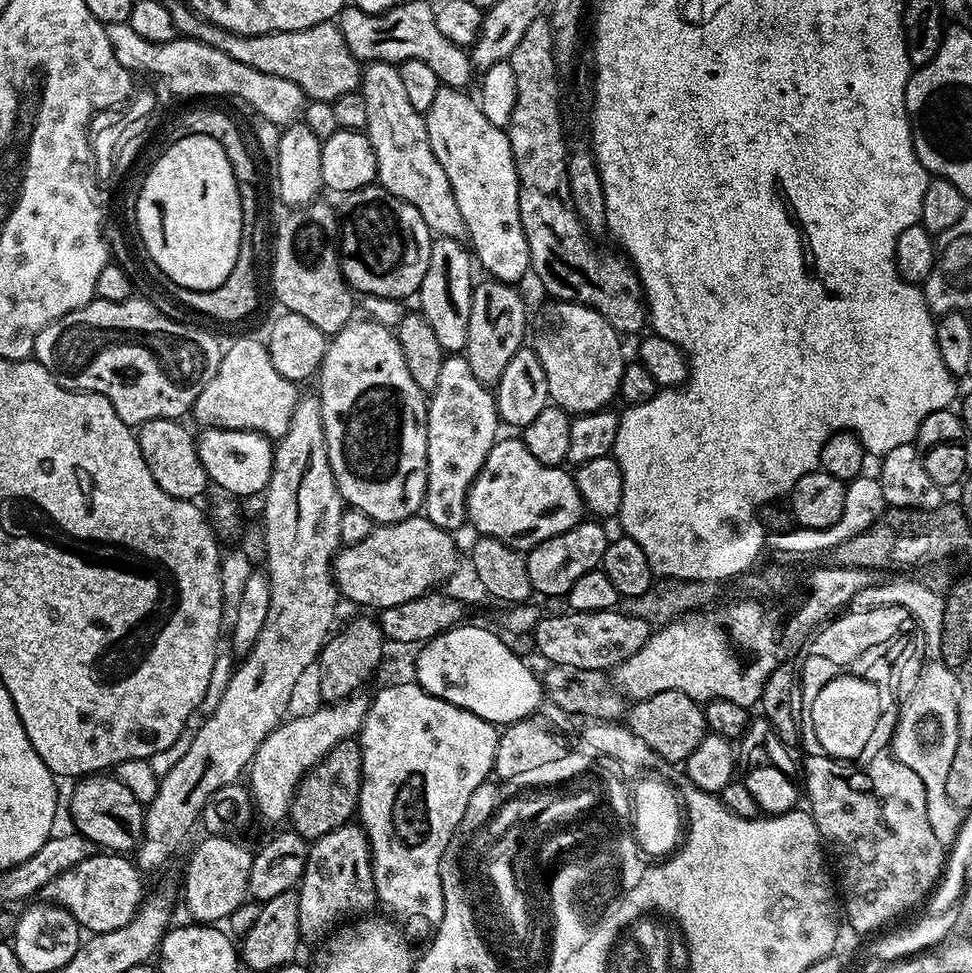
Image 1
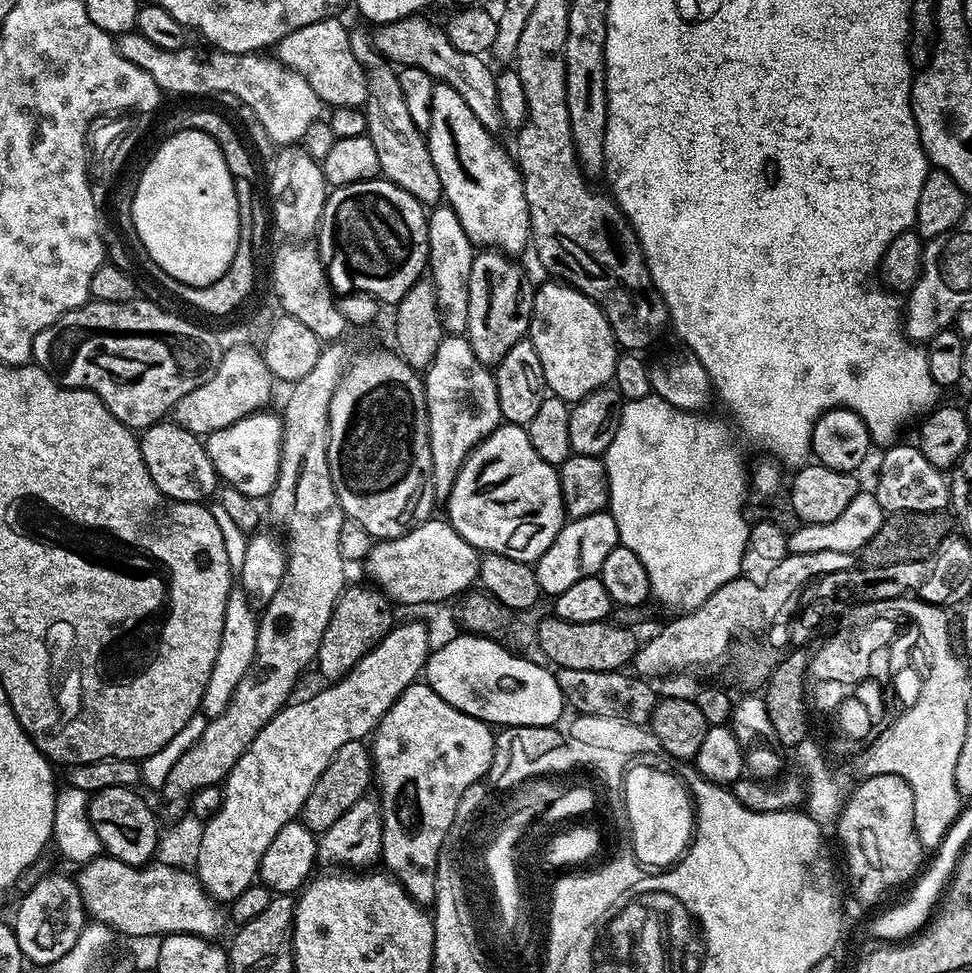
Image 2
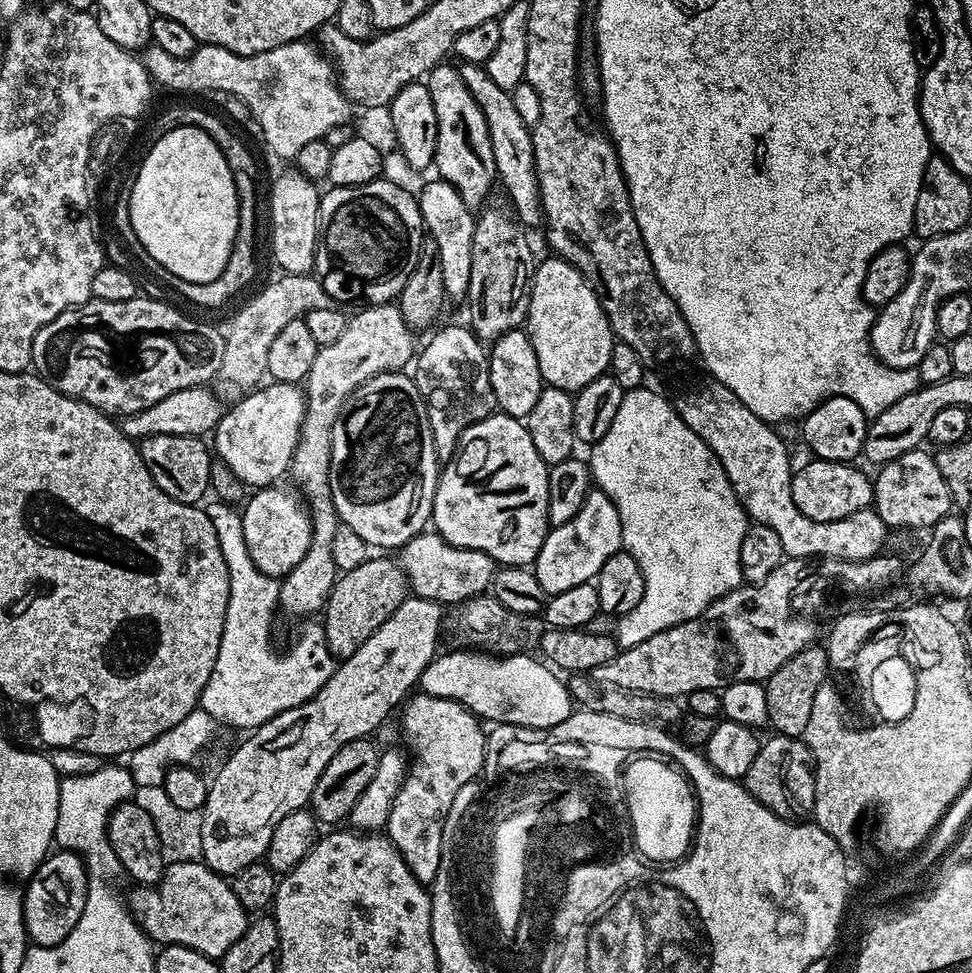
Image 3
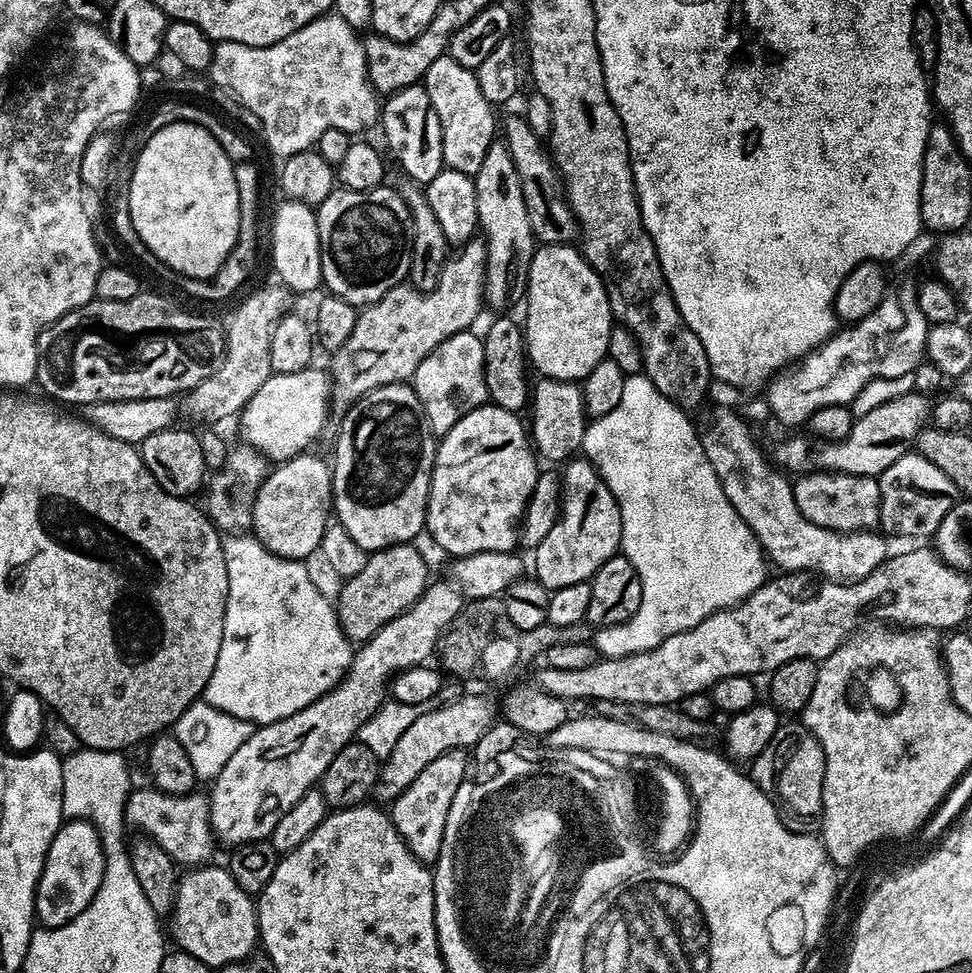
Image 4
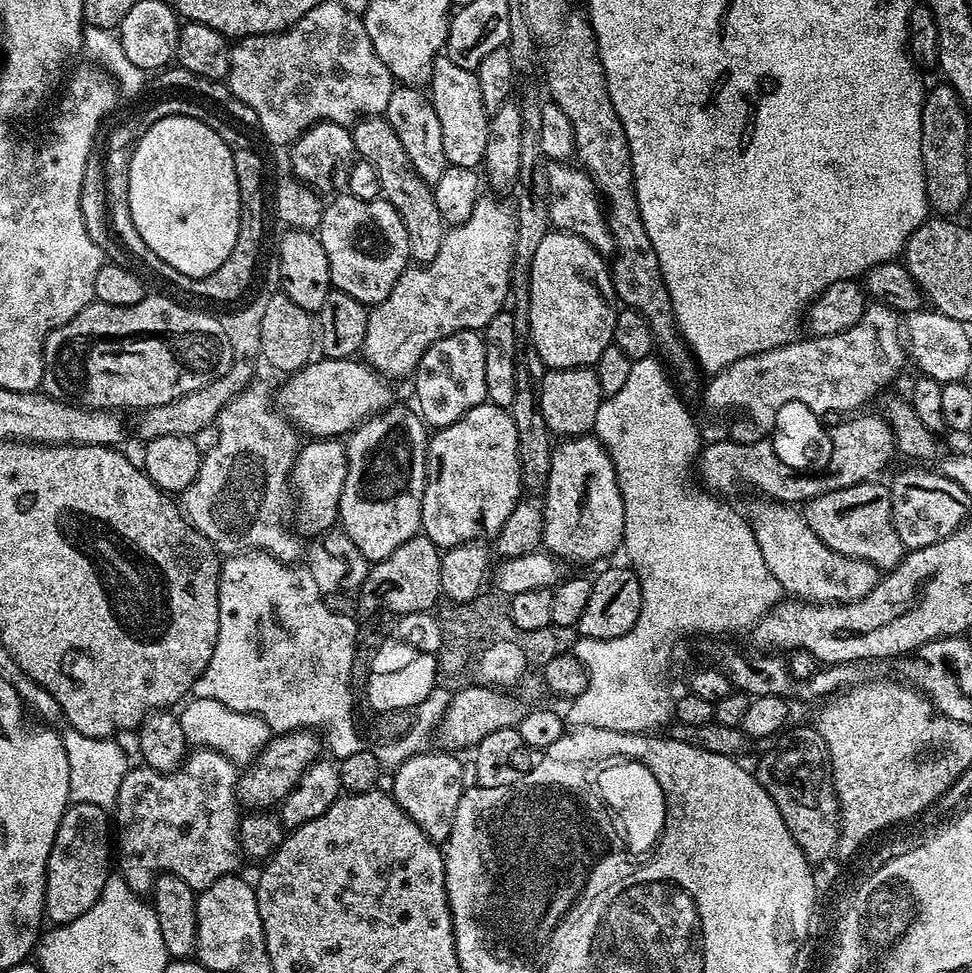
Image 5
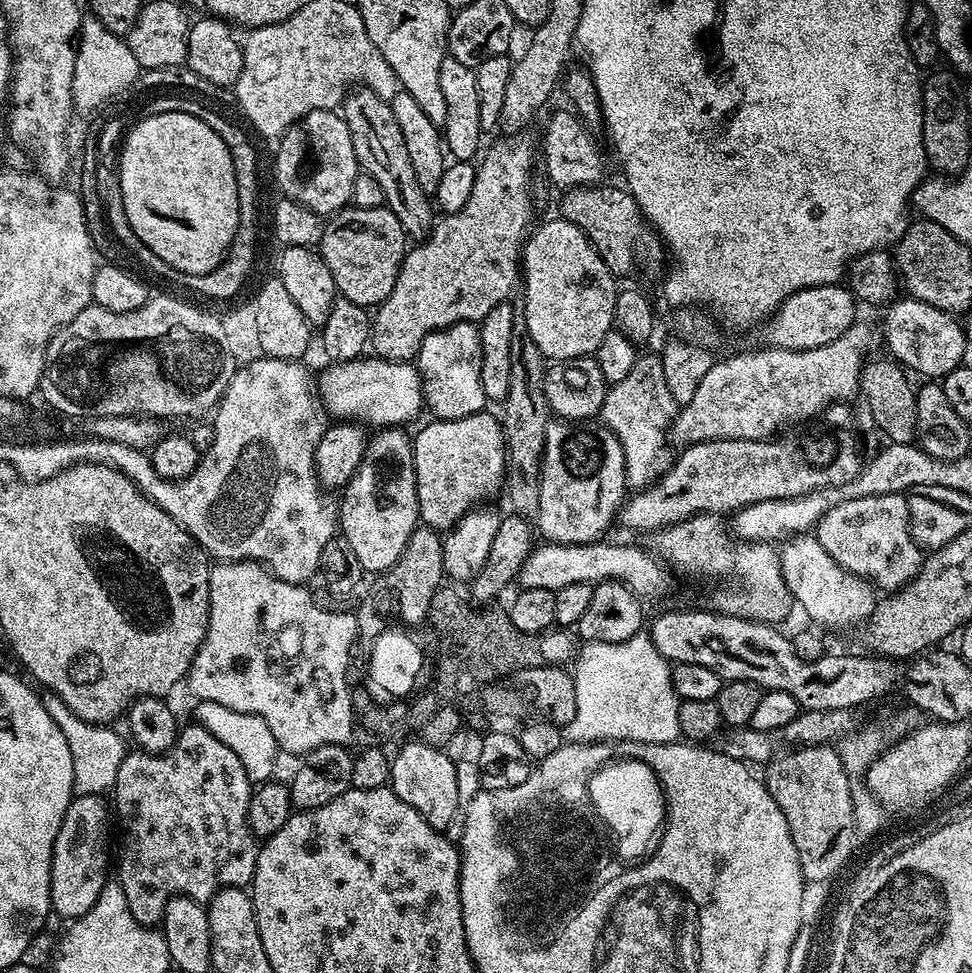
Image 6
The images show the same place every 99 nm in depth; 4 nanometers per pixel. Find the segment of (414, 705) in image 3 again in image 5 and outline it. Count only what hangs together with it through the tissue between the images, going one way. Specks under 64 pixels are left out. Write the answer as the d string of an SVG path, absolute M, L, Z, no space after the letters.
M424 750L412 756L394 772L390 794L400 809L419 826L422 834L429 836L434 843L443 845L454 825L454 814L465 790L462 784L462 760L448 750L429 751Z

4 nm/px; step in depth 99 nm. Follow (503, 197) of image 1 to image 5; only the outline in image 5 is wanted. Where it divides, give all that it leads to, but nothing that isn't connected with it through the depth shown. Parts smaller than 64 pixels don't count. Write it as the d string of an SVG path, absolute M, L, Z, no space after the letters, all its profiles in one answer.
M441 54L432 61L431 88L430 99L434 106L434 114L438 114L438 123L442 126L442 150L446 150L449 165L479 169L484 163L484 155L486 154L486 138L488 137L490 118L482 106L482 90L478 86L476 73L470 70L462 70L462 66L450 62L447 54Z

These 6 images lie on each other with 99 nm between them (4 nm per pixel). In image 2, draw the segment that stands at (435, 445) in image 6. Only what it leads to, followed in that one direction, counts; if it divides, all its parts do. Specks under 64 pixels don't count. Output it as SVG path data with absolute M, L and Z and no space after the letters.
M507 422L501 423L499 428L495 428L466 458L462 470L458 470L458 478L454 478L452 489L446 501L446 507L448 507L448 513L446 513L448 523L454 526L454 530L458 530L458 534L462 534L462 538L466 538L466 542L470 542L470 546L474 546L481 553L506 554L506 558L518 558L518 562L526 562L530 565L535 565L536 561L542 558L542 554L546 554L546 550L552 545L554 538L566 523L559 471L550 462L538 458L538 450L534 450L534 446L530 446L527 427Z

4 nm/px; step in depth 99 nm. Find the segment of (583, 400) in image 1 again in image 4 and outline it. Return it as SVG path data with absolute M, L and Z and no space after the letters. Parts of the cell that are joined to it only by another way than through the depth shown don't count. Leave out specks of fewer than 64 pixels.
M545 244L537 247L528 271L527 304L528 313L522 319L522 331L531 367L535 371L537 368L539 375L549 380L583 382L590 370L594 370L594 366L607 357L610 330L614 327L606 286L600 273L592 269L583 252L572 244Z

